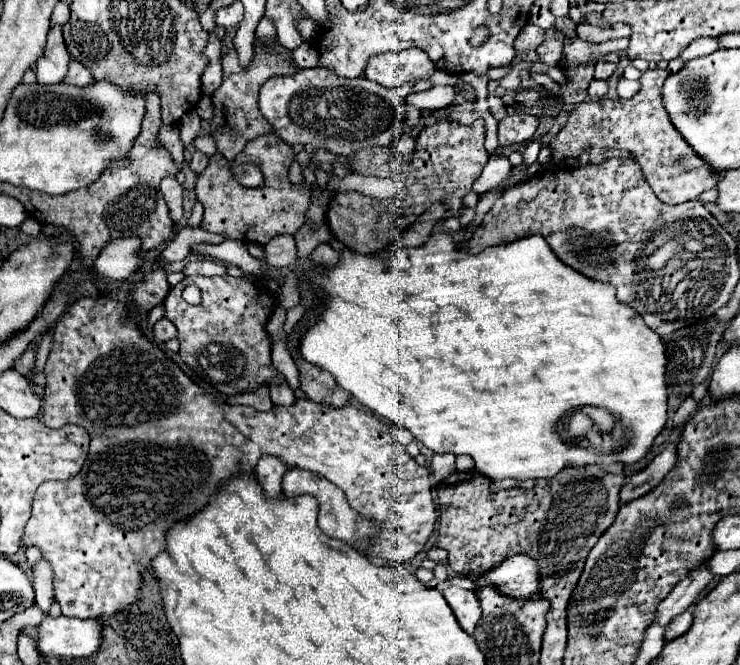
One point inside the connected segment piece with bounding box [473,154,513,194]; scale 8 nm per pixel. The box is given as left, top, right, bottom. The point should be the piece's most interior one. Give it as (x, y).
(498, 169)

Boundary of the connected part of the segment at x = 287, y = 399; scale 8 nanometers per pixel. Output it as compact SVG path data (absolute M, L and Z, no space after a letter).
M285 382L285 384L269 384L269 390L271 390L271 400L275 404L293 404L295 402L295 392L291 390L291 386Z

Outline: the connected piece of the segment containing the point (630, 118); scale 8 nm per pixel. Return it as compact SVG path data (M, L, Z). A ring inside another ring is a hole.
M647 70L639 78L641 90L629 100L609 100L603 98L599 102L583 102L577 104L569 116L567 126L551 140L551 154L555 160L567 156L579 156L583 148L591 148L591 164L603 162L601 152L605 148L621 148L635 156L639 166L643 168L645 180L657 194L657 198L665 204L681 204L697 198L701 192L717 186L721 172L709 172L709 166L701 156L693 154L693 148L685 144L685 138L677 128L673 128L665 106L661 104L661 88L667 70Z

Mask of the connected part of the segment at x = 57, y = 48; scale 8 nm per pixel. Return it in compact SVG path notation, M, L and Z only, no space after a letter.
M53 26L49 32L45 52L35 62L37 82L39 84L59 84L67 74L69 60L71 58L69 58L69 52L61 36L61 26Z

